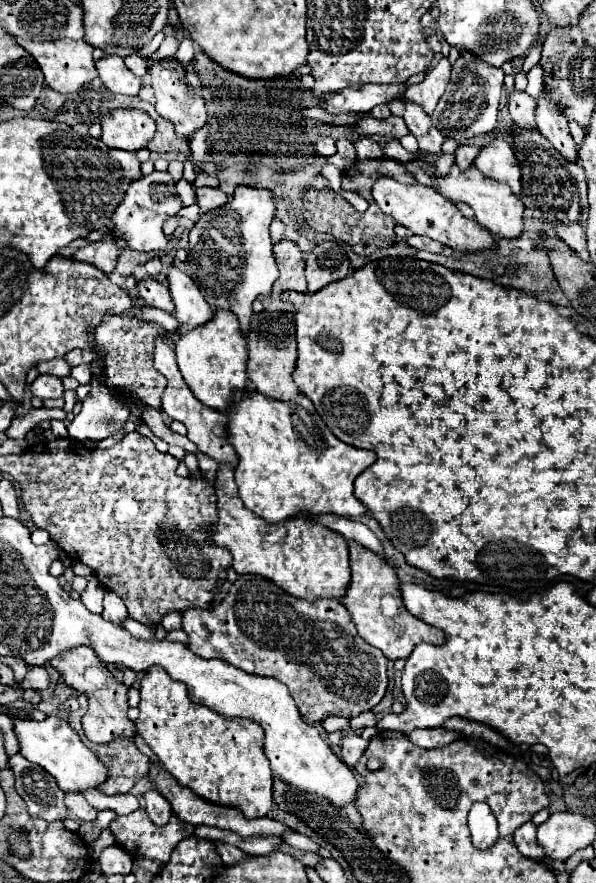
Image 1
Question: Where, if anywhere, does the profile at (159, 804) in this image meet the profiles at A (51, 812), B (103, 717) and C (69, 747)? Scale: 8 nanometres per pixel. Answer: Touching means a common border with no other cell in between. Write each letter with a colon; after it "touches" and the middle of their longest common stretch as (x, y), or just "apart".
A: apart
B: apart
C: apart

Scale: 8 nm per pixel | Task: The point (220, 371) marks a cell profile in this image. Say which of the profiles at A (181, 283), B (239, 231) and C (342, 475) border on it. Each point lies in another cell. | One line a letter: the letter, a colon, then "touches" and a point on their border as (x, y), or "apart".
A: touches (204, 324)
B: touches (236, 317)
C: touches (228, 405)

